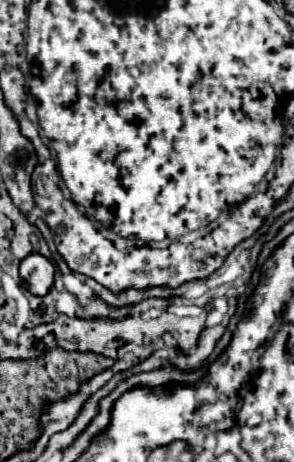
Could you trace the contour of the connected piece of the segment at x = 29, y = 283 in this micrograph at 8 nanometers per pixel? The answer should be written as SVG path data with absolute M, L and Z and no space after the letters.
M31 253L29 257L25 257L25 261L21 261L19 273L21 273L23 285L33 295L39 295L39 297L47 295L51 285L54 284L54 266L49 263L49 259L41 257L39 253Z

